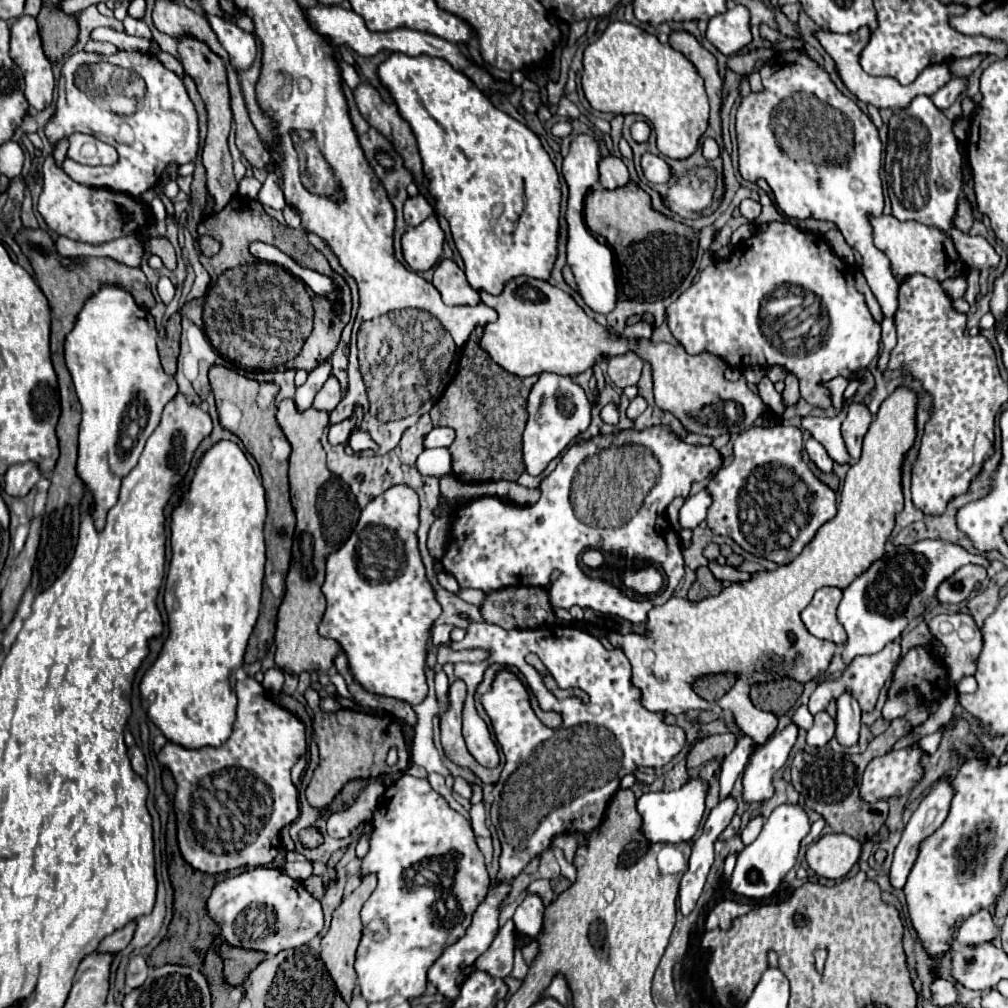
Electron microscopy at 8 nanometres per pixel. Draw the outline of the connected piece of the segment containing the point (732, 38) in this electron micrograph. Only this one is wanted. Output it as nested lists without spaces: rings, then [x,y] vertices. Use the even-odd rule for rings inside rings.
[[[735,5],[723,15],[715,15],[709,19],[707,39],[723,53],[735,55],[745,45],[751,43],[751,27],[749,27],[751,13],[745,5]]]

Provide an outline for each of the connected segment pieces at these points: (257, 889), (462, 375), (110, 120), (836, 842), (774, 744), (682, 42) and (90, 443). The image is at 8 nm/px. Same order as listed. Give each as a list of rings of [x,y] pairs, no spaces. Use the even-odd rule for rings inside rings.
[[[255,867],[217,883],[207,907],[229,945],[263,951],[267,955],[301,947],[323,929],[321,903],[307,893],[301,881],[273,867]]]
[[[477,327],[469,341],[463,345],[461,363],[457,377],[449,383],[441,399],[431,409],[433,425],[445,425],[455,429],[455,441],[451,443],[451,467],[453,475],[467,483],[477,481],[493,481],[493,479],[507,479],[517,481],[519,475],[525,471],[523,463],[523,449],[521,449],[521,433],[525,427],[525,397],[529,395],[529,389],[537,377],[517,377],[503,367],[499,367],[479,345],[481,339],[481,327]]]
[[[119,51],[111,57],[104,57],[97,53],[77,52],[68,58],[62,67],[61,76],[58,82],[58,99],[56,101],[55,114],[47,122],[45,133],[55,145],[57,139],[69,137],[71,134],[80,132],[90,134],[99,140],[113,143],[113,147],[119,153],[119,161],[111,166],[91,167],[82,165],[69,158],[65,158],[62,169],[77,183],[83,183],[87,187],[105,187],[119,193],[129,193],[133,197],[139,197],[147,189],[153,189],[167,163],[177,161],[179,165],[193,161],[199,149],[199,129],[197,129],[197,113],[193,107],[193,101],[187,95],[187,89],[183,81],[163,67],[163,63],[151,55],[141,51]],[[105,62],[125,69],[133,69],[139,73],[145,83],[147,91],[143,101],[139,103],[139,111],[133,115],[117,115],[107,111],[107,107],[95,103],[89,99],[77,85],[75,79],[79,75],[79,69],[85,66],[97,65]]]
[[[823,835],[807,849],[809,867],[827,879],[845,877],[861,855],[861,843],[849,835]]]
[[[789,725],[781,731],[781,735],[771,737],[761,749],[757,749],[751,755],[751,761],[743,775],[745,801],[761,803],[761,801],[767,801],[775,793],[771,779],[785,765],[795,739],[797,739],[797,725]]]
[[[673,31],[669,35],[669,45],[677,51],[681,51],[699,71],[699,75],[705,79],[707,95],[709,95],[709,105],[711,105],[711,115],[709,115],[709,127],[703,137],[711,137],[717,143],[721,143],[721,119],[719,119],[719,109],[721,109],[721,87],[723,79],[717,71],[717,59],[687,31]]]
[[[103,285],[99,293],[95,293],[85,303],[73,331],[67,335],[65,341],[65,361],[81,403],[77,477],[85,483],[87,489],[81,501],[81,515],[87,515],[87,511],[91,511],[97,531],[103,531],[107,511],[117,503],[121,481],[137,465],[145,441],[161,423],[161,413],[165,405],[179,393],[175,379],[167,375],[159,363],[155,341],[157,341],[157,329],[151,313],[135,305],[131,293],[115,285]]]

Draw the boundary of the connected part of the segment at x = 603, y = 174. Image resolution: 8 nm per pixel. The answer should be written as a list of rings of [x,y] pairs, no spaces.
[[[609,155],[599,161],[599,183],[605,189],[623,187],[627,181],[629,181],[629,171],[619,157]]]

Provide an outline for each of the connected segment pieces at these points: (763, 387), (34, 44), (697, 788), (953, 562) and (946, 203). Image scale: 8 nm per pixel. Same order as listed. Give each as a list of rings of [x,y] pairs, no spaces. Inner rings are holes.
[[[763,377],[759,383],[757,383],[757,391],[759,391],[759,397],[777,413],[777,415],[783,415],[785,407],[783,407],[783,401],[781,401],[781,395],[773,389],[773,383]]]
[[[23,15],[11,25],[11,59],[21,67],[25,77],[25,99],[37,111],[53,101],[53,69],[43,55],[35,17]]]
[[[697,777],[687,781],[681,789],[669,793],[643,793],[637,801],[637,811],[643,817],[643,833],[651,843],[683,843],[691,841],[697,833],[699,823],[705,813],[705,799],[707,799],[707,783]]]
[[[939,539],[897,545],[891,553],[885,553],[881,559],[873,561],[867,571],[863,571],[847,589],[843,589],[843,599],[837,609],[837,619],[847,631],[847,645],[841,651],[843,661],[849,665],[853,657],[879,653],[887,643],[899,639],[909,621],[927,611],[939,585],[969,563],[989,567],[989,559],[985,555],[969,553],[959,545]]]
[[[925,95],[915,97],[909,107],[893,111],[885,149],[887,193],[893,205],[893,215],[899,221],[917,221],[941,229],[953,241],[957,253],[969,269],[989,269],[999,263],[999,255],[987,243],[987,239],[965,235],[953,225],[957,197],[961,193],[963,157],[951,127],[953,121],[947,119],[943,111],[939,111]]]

